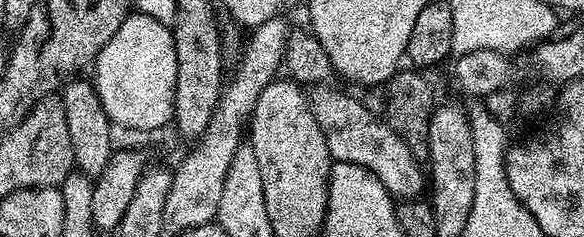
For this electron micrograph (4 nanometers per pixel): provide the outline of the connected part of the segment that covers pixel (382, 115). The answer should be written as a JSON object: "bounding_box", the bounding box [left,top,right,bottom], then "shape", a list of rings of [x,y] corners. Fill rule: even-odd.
{"bounding_box":[362,70,438,162],"shape":[[[397,70],[386,82],[371,85],[365,91],[368,93],[363,93],[362,99],[370,114],[374,114],[383,124],[390,126],[390,130],[394,130],[394,134],[398,134],[398,138],[402,138],[402,142],[410,146],[414,158],[424,162],[429,159],[430,118],[438,107],[438,99],[436,100],[436,92],[432,89],[431,82],[424,77],[427,75],[423,71],[404,71]]]}

